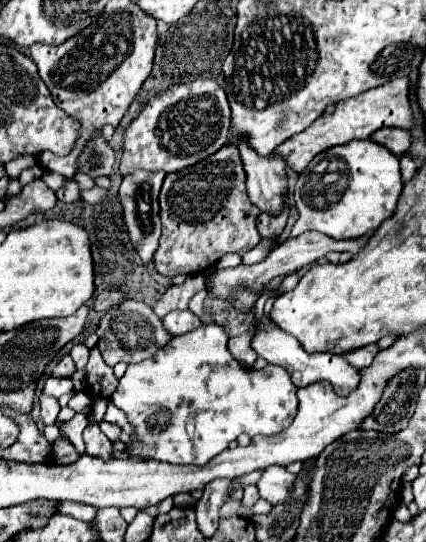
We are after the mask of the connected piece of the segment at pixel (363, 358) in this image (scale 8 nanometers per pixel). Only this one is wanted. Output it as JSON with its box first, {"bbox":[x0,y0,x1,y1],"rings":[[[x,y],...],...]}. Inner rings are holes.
{"bbox":[344,344,380,368],"rings":[[[368,344],[360,350],[352,350],[352,354],[344,354],[344,358],[348,362],[352,362],[352,366],[356,368],[368,368],[374,362],[374,356],[380,352],[380,348],[376,344]]]}

